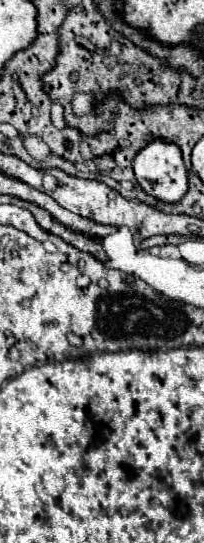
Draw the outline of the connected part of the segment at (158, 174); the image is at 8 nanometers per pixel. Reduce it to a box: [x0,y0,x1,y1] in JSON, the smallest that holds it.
[133,138,187,202]

